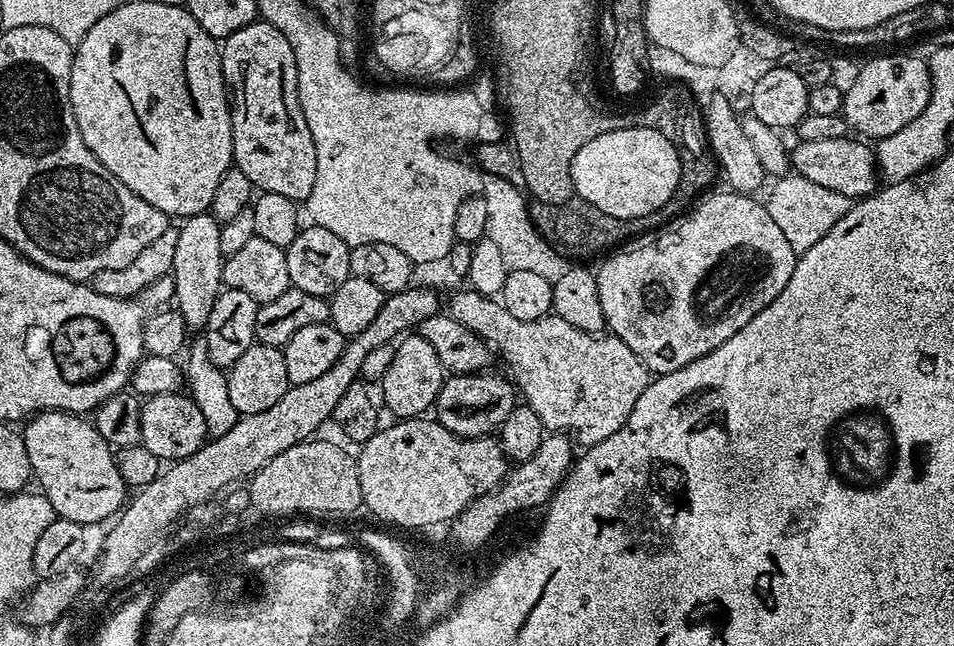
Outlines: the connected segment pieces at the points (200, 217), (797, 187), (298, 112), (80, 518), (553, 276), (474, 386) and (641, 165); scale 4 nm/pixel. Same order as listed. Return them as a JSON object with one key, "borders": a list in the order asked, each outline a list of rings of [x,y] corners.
{"borders":[[[[208,212],[189,216],[181,224],[177,229],[178,241],[170,273],[175,284],[173,299],[187,331],[199,333],[207,327],[214,302],[223,289],[221,230],[220,224]]],[[[795,174],[781,176],[775,181],[772,189],[769,187],[766,207],[770,218],[778,225],[778,230],[790,242],[792,249],[798,254],[810,250],[818,238],[822,238],[847,214],[850,202],[842,194],[834,194],[834,190],[826,190],[826,186],[814,186],[806,178]]],[[[259,18],[223,37],[220,48],[220,68],[228,90],[232,114],[232,162],[250,178],[253,189],[270,194],[283,194],[297,202],[307,201],[314,190],[314,174],[318,174],[318,158],[314,154],[314,138],[306,126],[306,114],[298,102],[298,70],[294,50],[286,42],[286,34]]],[[[49,410],[37,412],[24,426],[22,435],[35,483],[41,484],[39,487],[42,489],[42,495],[48,499],[59,519],[91,526],[100,524],[103,520],[111,521],[123,509],[126,503],[126,485],[116,465],[116,452],[112,445],[106,442],[106,438],[98,434],[91,419],[75,412]]],[[[491,178],[487,194],[483,200],[488,215],[486,236],[498,246],[505,266],[509,270],[530,270],[533,274],[550,281],[562,278],[562,274],[566,274],[566,270],[570,267],[569,257],[554,250],[546,242],[546,238],[542,238],[542,234],[534,226],[532,215],[528,213],[529,201],[525,193],[516,189],[507,180]]],[[[493,370],[482,372],[462,372],[445,379],[442,390],[434,405],[434,419],[450,434],[477,440],[483,436],[499,433],[506,418],[518,407],[518,392],[507,375],[499,376]]],[[[622,129],[622,130],[610,130],[609,133],[600,134],[596,138],[590,138],[588,142],[575,154],[572,162],[572,191],[577,197],[586,202],[590,202],[590,206],[598,206],[598,210],[602,210],[602,214],[610,214],[614,218],[622,218],[628,220],[632,218],[642,218],[646,214],[650,214],[652,211],[658,211],[660,207],[666,205],[666,202],[670,202],[670,198],[676,195],[676,188],[680,185],[680,162],[678,156],[678,150],[654,129]]]]}

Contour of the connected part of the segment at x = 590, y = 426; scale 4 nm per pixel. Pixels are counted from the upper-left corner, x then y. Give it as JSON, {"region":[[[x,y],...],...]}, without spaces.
{"region":[[[473,290],[465,291],[453,294],[452,301],[449,304],[447,301],[447,311],[462,322],[462,326],[474,330],[476,336],[495,349],[499,359],[501,356],[512,367],[510,376],[523,403],[529,404],[534,414],[542,418],[549,433],[571,434],[577,445],[587,446],[602,442],[610,438],[610,434],[618,434],[618,430],[622,430],[634,410],[634,402],[642,398],[642,390],[646,390],[650,379],[648,367],[638,358],[638,354],[634,354],[634,350],[630,350],[630,346],[626,346],[626,342],[611,334],[578,330],[578,326],[570,326],[566,318],[558,318],[554,314],[534,322],[522,322],[522,318],[514,318],[514,314],[510,314],[499,299],[483,296]]]}

